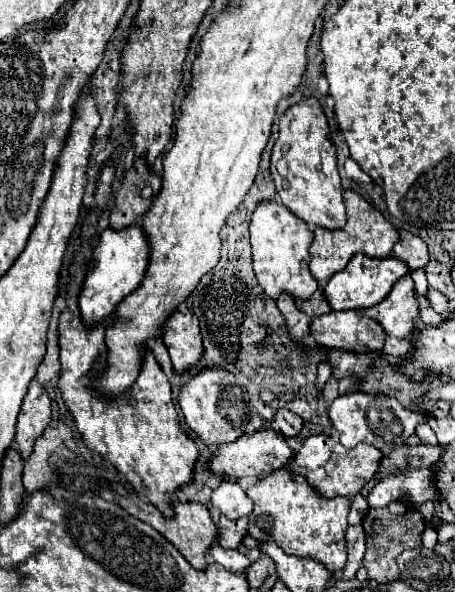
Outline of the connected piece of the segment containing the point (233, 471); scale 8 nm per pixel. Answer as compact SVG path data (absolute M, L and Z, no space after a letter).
M262 429L262 431L254 431L252 435L250 433L244 433L238 441L234 441L230 445L220 445L218 451L216 451L216 455L210 459L210 469L214 473L222 475L222 477L232 477L232 479L240 479L240 477L246 477L246 475L258 475L258 477L262 477L262 475L268 475L268 473L284 467L292 459L292 455L294 453L288 447L286 437L282 437L282 433L278 433L274 429Z

